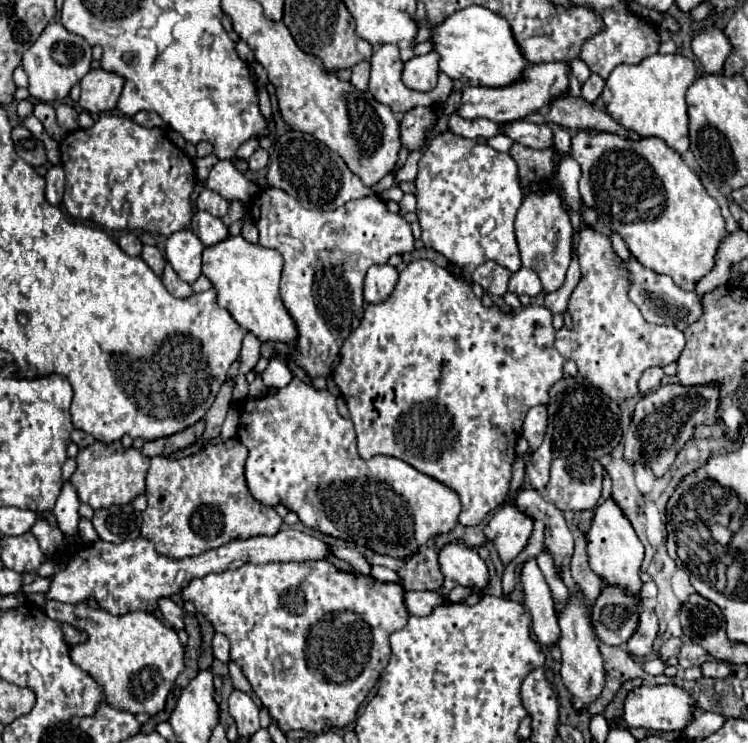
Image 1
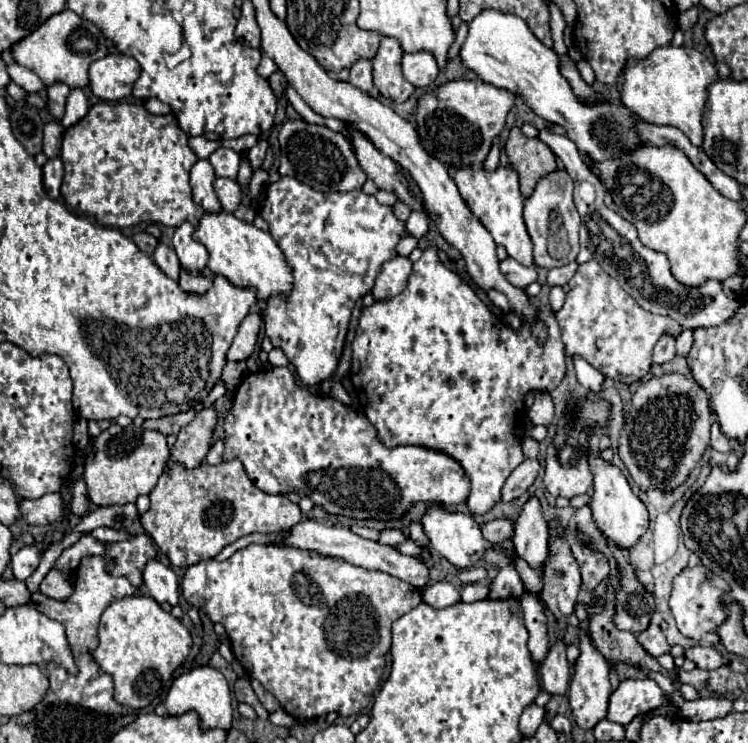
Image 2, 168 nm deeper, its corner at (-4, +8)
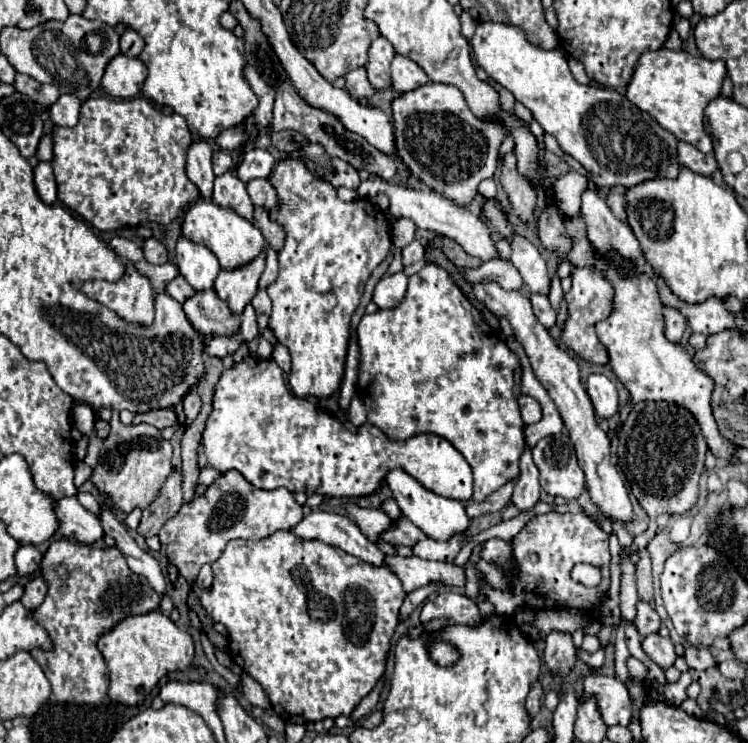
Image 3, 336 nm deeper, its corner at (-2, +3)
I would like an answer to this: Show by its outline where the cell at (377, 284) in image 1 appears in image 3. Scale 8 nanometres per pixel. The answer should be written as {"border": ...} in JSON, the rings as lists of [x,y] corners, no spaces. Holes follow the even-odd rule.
{"border":[[[402,272],[392,274],[392,276],[384,276],[376,284],[372,300],[378,304],[378,308],[394,308],[404,300],[406,284],[408,284],[408,276]]]}

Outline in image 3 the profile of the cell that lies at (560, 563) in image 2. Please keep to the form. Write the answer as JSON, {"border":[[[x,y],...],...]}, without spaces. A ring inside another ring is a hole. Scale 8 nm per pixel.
{"border":[[[552,632],[546,636],[544,648],[544,664],[546,670],[558,676],[568,676],[576,662],[576,646],[570,634]]]}

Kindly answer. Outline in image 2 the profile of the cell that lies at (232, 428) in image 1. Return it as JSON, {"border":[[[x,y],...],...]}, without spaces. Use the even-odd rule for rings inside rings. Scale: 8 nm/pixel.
{"border":[[[221,438],[208,451],[206,461],[210,465],[217,465],[222,461],[222,453],[224,451],[224,440]]]}

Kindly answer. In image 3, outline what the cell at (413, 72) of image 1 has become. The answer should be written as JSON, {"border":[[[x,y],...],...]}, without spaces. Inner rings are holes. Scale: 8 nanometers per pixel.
{"border":[[[400,54],[394,56],[390,74],[392,74],[392,88],[396,88],[398,92],[410,92],[428,82],[426,72],[414,60]]]}

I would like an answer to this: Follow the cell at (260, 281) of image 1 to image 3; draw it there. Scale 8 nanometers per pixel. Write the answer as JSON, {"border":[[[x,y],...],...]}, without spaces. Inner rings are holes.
{"border":[[[200,198],[196,204],[192,204],[186,210],[184,220],[182,220],[182,236],[188,238],[190,242],[202,244],[208,250],[212,250],[218,256],[220,266],[224,270],[234,270],[242,264],[252,262],[264,246],[262,232],[250,220],[238,216],[232,208],[218,206],[212,200],[204,200],[204,198]]]}

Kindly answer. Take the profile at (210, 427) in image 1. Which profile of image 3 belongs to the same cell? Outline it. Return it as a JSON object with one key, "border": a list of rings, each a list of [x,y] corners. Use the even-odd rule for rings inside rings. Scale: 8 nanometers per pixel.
{"border":[[[174,470],[160,496],[142,512],[142,520],[136,528],[138,534],[142,534],[144,538],[156,536],[160,532],[160,528],[166,524],[166,520],[174,518],[178,514],[178,508],[182,506],[182,474],[178,470]]]}

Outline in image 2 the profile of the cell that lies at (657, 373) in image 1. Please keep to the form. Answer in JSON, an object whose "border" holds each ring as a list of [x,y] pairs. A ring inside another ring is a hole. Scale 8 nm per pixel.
{"border":[[[662,337],[656,343],[656,347],[654,347],[654,359],[652,359],[652,363],[654,365],[664,365],[664,363],[672,361],[674,355],[676,355],[676,351],[674,351],[674,339],[672,337]]]}

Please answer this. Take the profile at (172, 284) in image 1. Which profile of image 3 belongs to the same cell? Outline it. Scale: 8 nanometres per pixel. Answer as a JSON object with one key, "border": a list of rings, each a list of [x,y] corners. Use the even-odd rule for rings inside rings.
{"border":[[[212,288],[196,292],[182,308],[194,330],[204,336],[234,336],[240,330],[240,316],[234,316]]]}

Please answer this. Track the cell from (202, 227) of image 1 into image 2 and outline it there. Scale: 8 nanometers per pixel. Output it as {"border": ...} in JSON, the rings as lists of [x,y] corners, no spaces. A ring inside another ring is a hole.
{"border":[[[200,159],[192,171],[190,171],[190,185],[192,185],[192,193],[194,193],[194,201],[202,205],[202,209],[206,213],[216,213],[216,211],[222,211],[220,207],[220,201],[212,189],[212,183],[214,183],[216,175],[214,175],[214,169],[212,165],[206,161],[206,159]]]}

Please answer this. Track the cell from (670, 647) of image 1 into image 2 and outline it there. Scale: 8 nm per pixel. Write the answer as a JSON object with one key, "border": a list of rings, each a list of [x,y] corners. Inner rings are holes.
{"border":[[[702,565],[694,567],[694,569],[684,569],[676,579],[674,579],[674,589],[672,589],[672,595],[670,595],[670,609],[672,609],[672,615],[676,619],[676,625],[678,625],[678,631],[688,637],[688,639],[700,639],[702,635],[710,633],[716,629],[716,625],[720,625],[724,619],[726,619],[726,613],[724,613],[724,599],[726,601],[732,601],[728,595],[728,585],[724,579],[720,577],[712,577],[708,579],[708,569],[704,569]]]}

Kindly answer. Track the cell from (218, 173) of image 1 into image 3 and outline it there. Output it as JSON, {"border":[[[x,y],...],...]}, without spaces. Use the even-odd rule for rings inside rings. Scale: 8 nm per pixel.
{"border":[[[216,150],[212,156],[212,164],[214,164],[214,174],[220,176],[232,168],[232,158],[226,150]]]}

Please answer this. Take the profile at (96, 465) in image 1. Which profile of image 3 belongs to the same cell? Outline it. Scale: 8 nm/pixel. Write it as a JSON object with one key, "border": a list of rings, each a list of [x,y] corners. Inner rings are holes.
{"border":[[[114,410],[110,424],[112,430],[100,450],[98,466],[92,472],[92,482],[100,492],[108,494],[122,512],[128,514],[134,508],[144,510],[156,500],[158,492],[162,490],[162,484],[172,472],[172,462],[170,462],[172,446],[168,440],[162,438],[162,432],[150,424],[124,426],[118,420],[118,412]]]}

